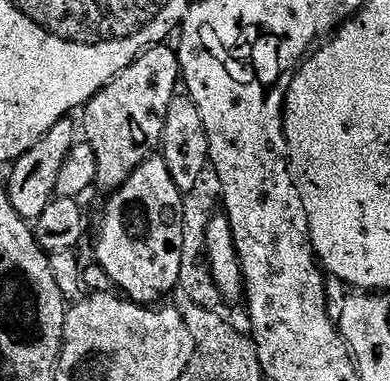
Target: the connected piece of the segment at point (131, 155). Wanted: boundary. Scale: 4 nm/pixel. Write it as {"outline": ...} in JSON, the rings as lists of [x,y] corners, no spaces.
{"outline":[[[168,83],[118,87],[104,87],[88,100],[82,111],[88,126],[87,142],[92,144],[97,155],[99,182],[109,191],[119,190],[141,164],[153,158],[155,151],[152,150],[155,147],[157,150],[165,138],[168,108],[174,102],[172,87]]]}

